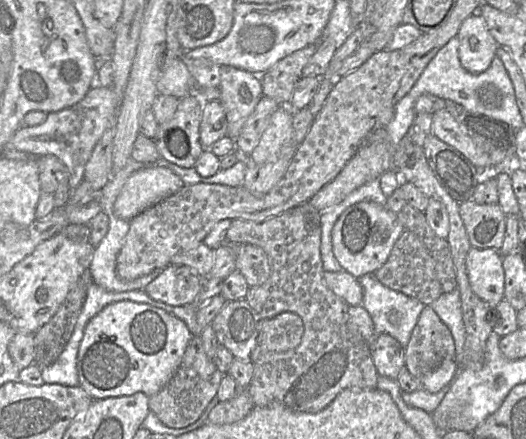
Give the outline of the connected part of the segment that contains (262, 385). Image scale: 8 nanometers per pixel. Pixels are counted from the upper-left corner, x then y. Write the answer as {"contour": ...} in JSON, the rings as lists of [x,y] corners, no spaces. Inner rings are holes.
{"contour":[[[308,202],[292,207],[263,222],[235,219],[227,230],[226,239],[233,243],[251,244],[261,248],[267,255],[271,273],[269,279],[259,286],[249,287],[245,300],[261,319],[271,319],[290,312],[300,317],[303,335],[300,344],[285,352],[271,351],[261,344],[251,354],[254,371],[248,392],[254,406],[267,406],[279,402],[286,407],[304,413],[317,413],[325,409],[345,389],[361,390],[377,388],[378,372],[374,365],[369,343],[364,340],[349,321],[348,308],[340,297],[326,285],[320,256],[320,212]]]}

